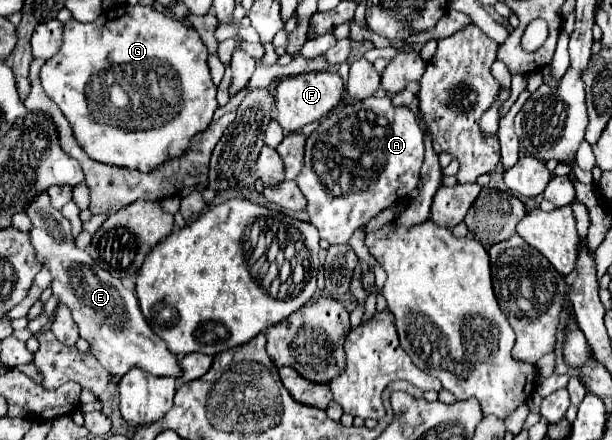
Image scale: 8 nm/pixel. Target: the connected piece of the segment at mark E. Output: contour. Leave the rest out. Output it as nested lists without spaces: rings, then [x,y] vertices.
[[[37,194],[25,208],[25,214],[33,224],[29,238],[35,248],[35,258],[53,276],[53,296],[57,296],[59,304],[65,304],[71,310],[81,338],[89,342],[91,354],[99,360],[99,364],[109,374],[119,376],[133,366],[141,366],[153,376],[179,378],[181,370],[177,366],[177,356],[167,350],[165,342],[145,322],[135,292],[127,290],[119,278],[99,268],[87,252],[77,248],[71,232],[71,222],[61,214],[61,210],[51,206],[49,194]]]

